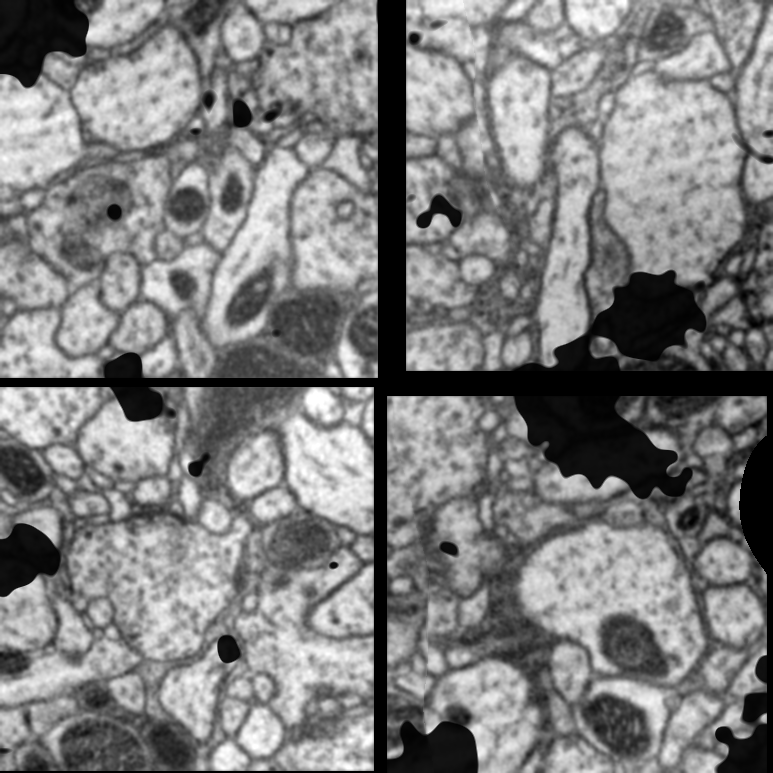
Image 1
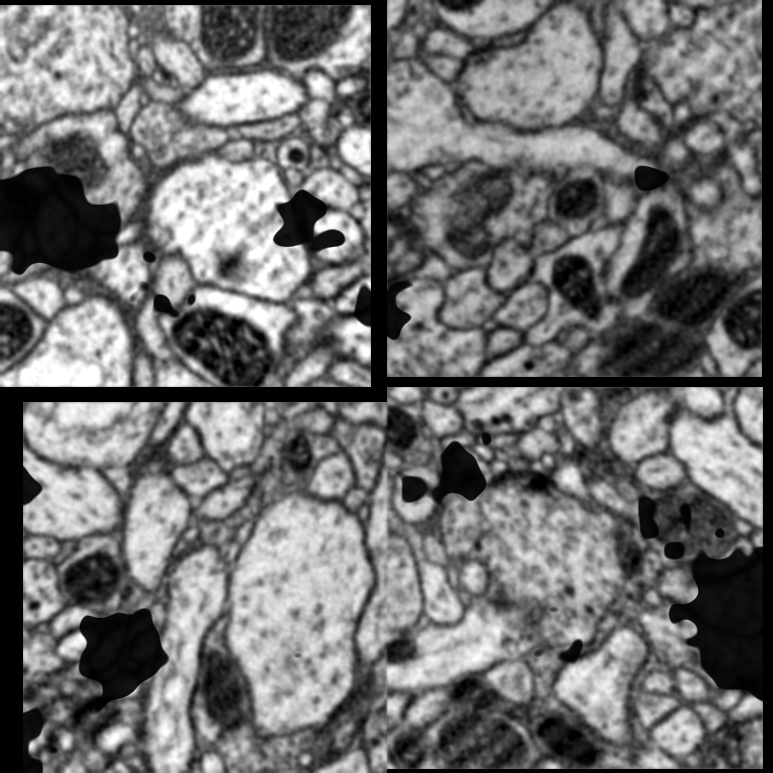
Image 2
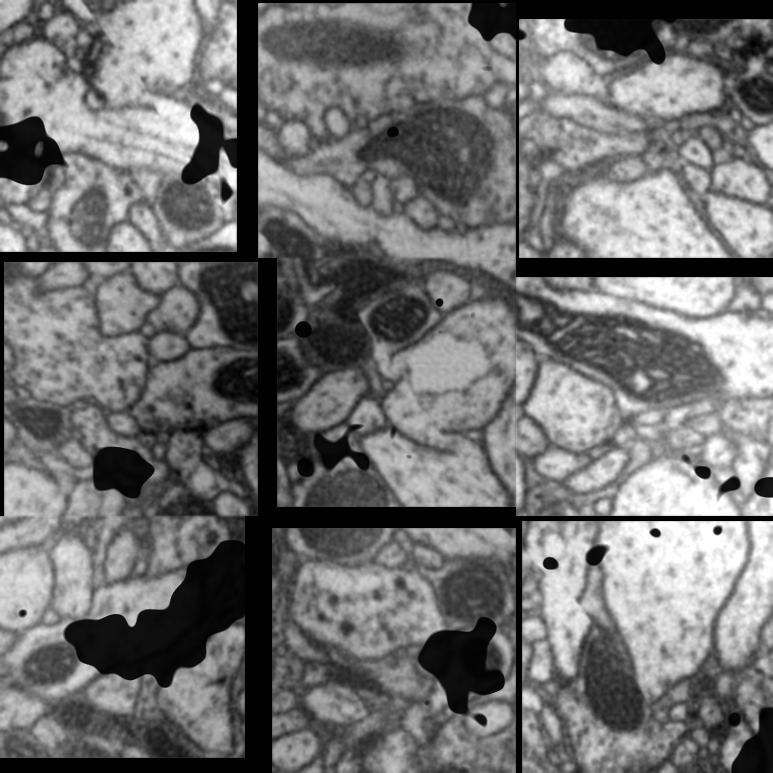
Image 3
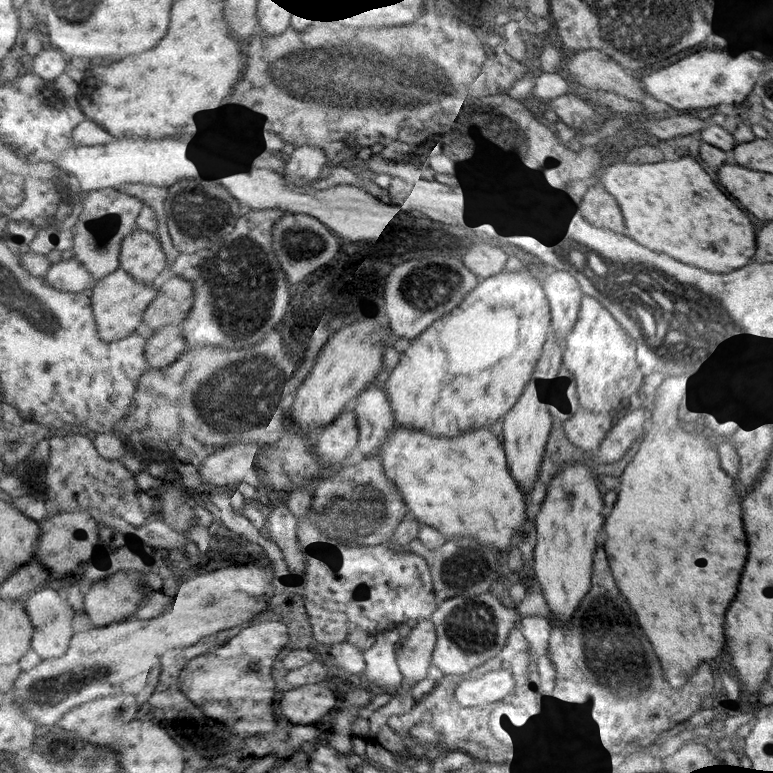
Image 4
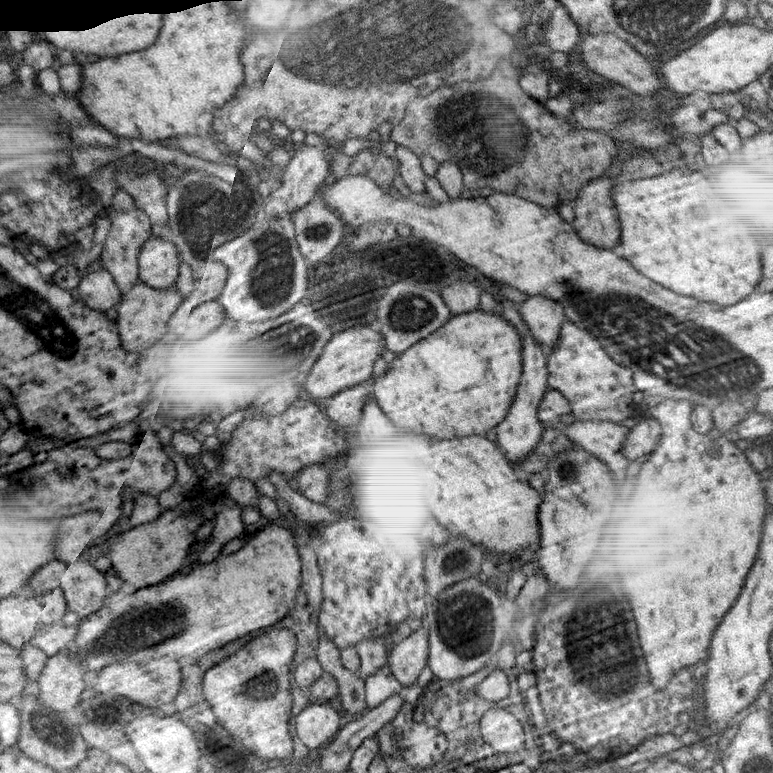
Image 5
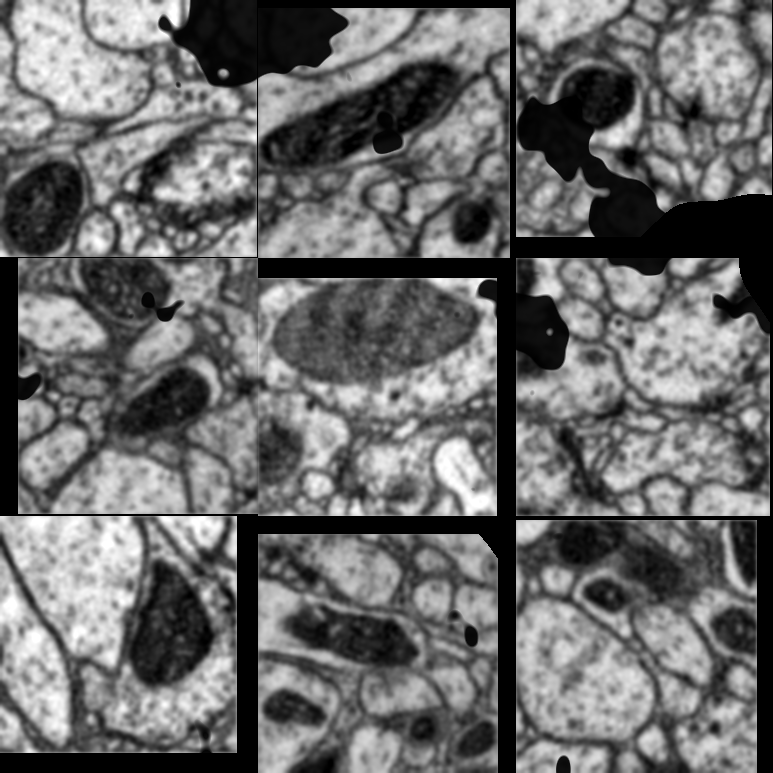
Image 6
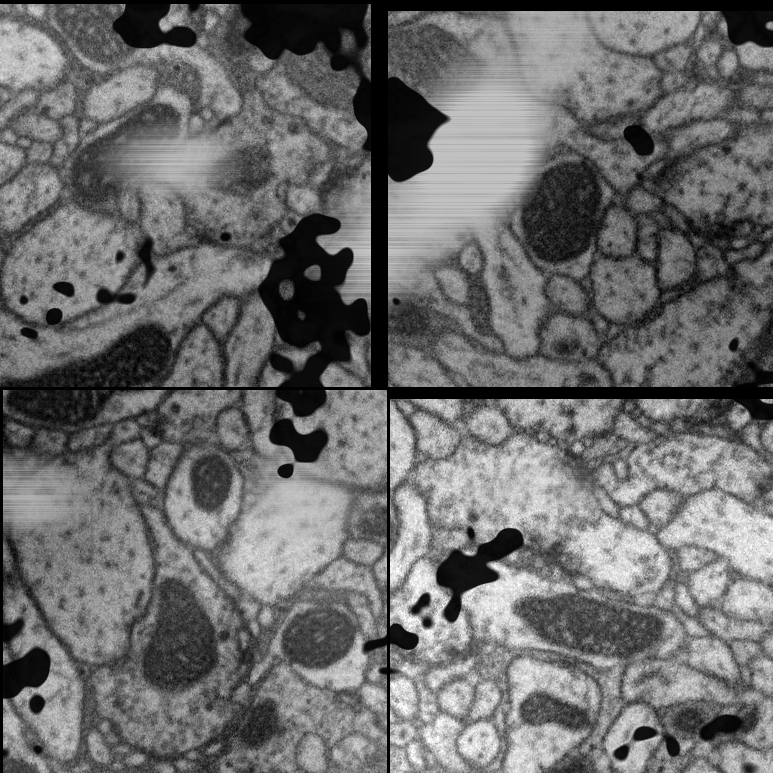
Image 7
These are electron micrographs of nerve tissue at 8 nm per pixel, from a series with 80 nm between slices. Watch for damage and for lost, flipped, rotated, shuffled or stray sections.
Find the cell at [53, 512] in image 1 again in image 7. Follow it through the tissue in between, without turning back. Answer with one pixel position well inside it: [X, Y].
[658, 505]

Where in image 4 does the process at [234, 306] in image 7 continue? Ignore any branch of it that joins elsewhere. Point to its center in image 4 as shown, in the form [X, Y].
[565, 294]

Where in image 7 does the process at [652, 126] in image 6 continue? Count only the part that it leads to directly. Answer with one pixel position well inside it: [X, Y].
[400, 693]

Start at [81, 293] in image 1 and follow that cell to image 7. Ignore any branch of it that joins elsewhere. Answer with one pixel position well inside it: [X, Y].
[623, 289]

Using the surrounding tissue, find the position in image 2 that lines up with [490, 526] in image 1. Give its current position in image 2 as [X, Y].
[123, 146]

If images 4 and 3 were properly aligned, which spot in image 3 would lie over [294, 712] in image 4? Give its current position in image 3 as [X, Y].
[283, 761]

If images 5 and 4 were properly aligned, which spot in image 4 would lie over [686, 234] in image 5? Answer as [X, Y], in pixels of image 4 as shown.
[685, 215]

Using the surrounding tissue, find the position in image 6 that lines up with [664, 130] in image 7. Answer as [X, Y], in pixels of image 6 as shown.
[148, 128]

